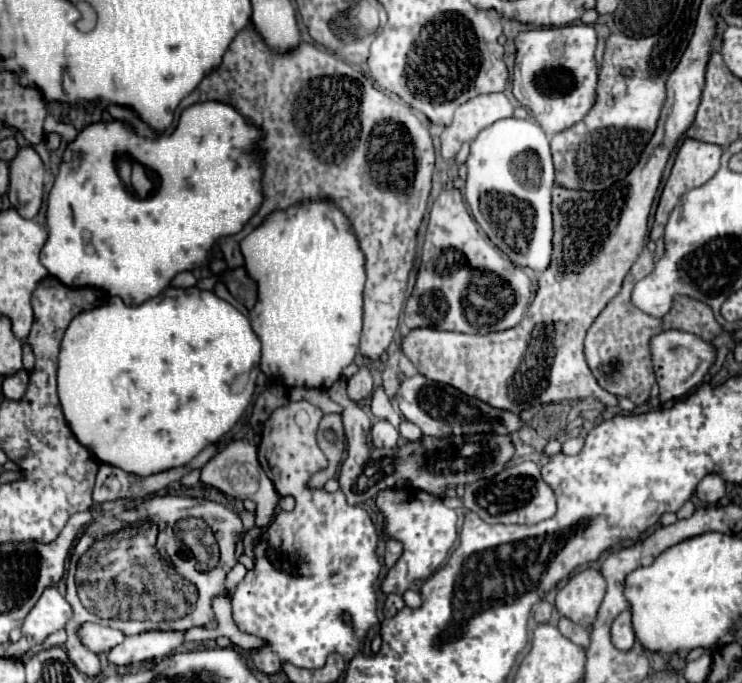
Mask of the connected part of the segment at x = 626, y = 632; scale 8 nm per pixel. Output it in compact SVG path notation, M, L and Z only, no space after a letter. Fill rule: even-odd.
M621 612L617 616L617 620L613 622L613 628L611 628L611 638L619 650L633 648L635 632L633 632L633 624L631 624L631 612Z

